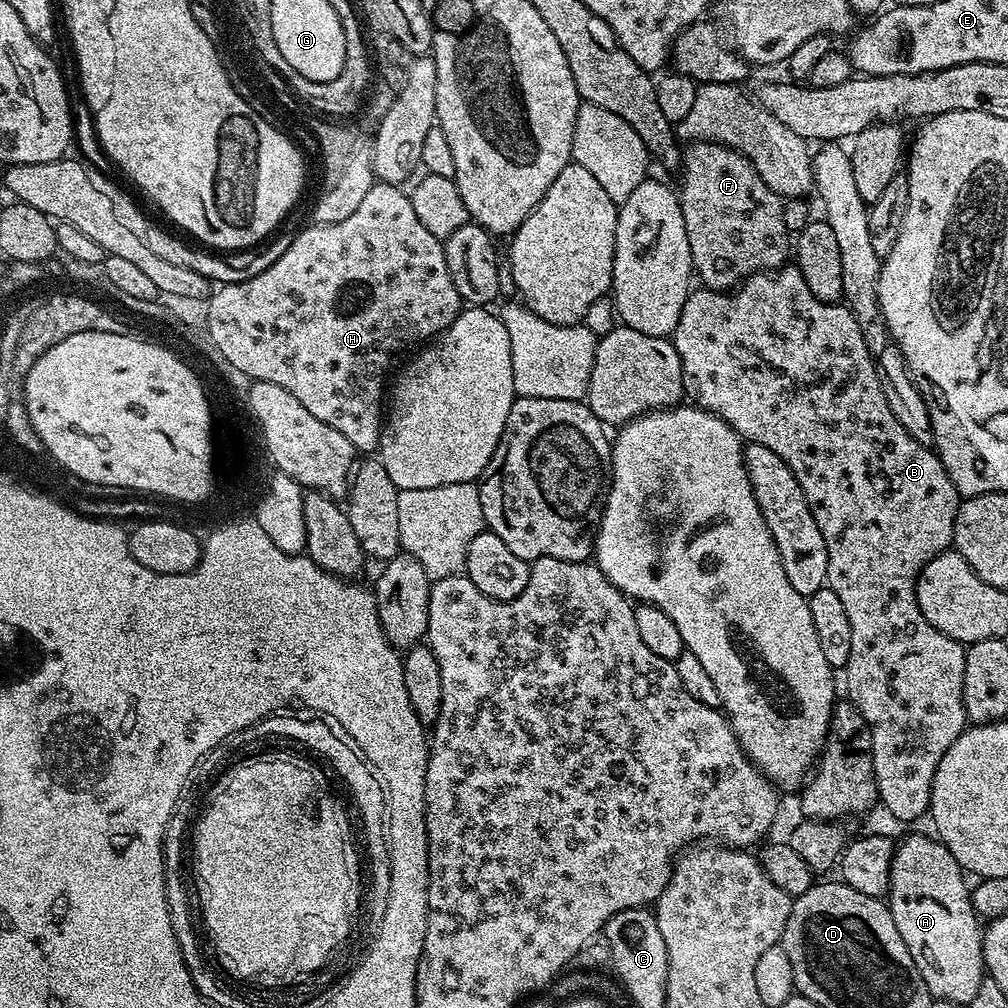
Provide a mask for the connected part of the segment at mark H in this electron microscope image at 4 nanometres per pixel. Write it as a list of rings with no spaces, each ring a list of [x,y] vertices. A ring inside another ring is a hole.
[[[377,182],[373,184],[371,190],[366,193],[366,199],[358,205],[358,210],[354,210],[354,214],[350,214],[350,218],[345,218],[343,222],[334,222],[333,224],[317,224],[312,222],[309,223],[309,225],[309,228],[302,229],[301,232],[289,242],[288,249],[286,249],[280,257],[277,255],[275,259],[273,259],[270,267],[266,270],[262,270],[262,274],[254,274],[254,278],[243,280],[242,282],[219,285],[219,287],[207,297],[206,323],[210,335],[214,340],[214,344],[218,346],[219,350],[222,350],[223,357],[225,357],[235,369],[242,370],[242,374],[246,374],[250,381],[265,380],[266,382],[274,382],[278,386],[282,386],[282,390],[290,390],[290,394],[294,394],[294,398],[298,398],[298,402],[302,402],[302,406],[306,406],[306,410],[310,410],[310,414],[314,414],[314,418],[318,418],[318,422],[326,422],[326,426],[334,426],[334,430],[338,430],[338,434],[342,434],[342,438],[346,438],[346,442],[350,442],[357,453],[368,452],[364,454],[372,454],[375,453],[380,446],[380,429],[382,427],[382,404],[380,408],[380,395],[382,395],[383,392],[385,395],[386,392],[386,384],[384,388],[384,371],[391,366],[392,359],[394,359],[403,348],[408,348],[411,344],[418,343],[419,340],[424,340],[423,342],[431,341],[433,338],[439,336],[441,332],[445,332],[450,326],[450,322],[454,322],[454,318],[462,310],[462,301],[458,290],[454,290],[454,282],[450,278],[450,270],[446,266],[446,254],[444,253],[442,241],[434,234],[430,234],[430,230],[426,230],[426,226],[422,226],[422,221],[419,220],[418,214],[414,214],[412,197],[403,187]]]

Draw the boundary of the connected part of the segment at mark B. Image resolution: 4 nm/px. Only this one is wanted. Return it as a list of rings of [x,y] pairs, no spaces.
[[[785,266],[771,272],[755,272],[743,284],[732,290],[717,290],[703,286],[689,291],[686,302],[682,306],[682,314],[678,318],[678,326],[671,334],[672,345],[678,350],[678,358],[682,362],[684,390],[689,397],[696,396],[695,403],[722,418],[740,436],[741,441],[748,444],[761,444],[766,450],[774,450],[786,466],[798,478],[798,486],[802,486],[802,494],[806,494],[806,502],[810,506],[810,514],[814,514],[814,522],[818,522],[818,530],[822,530],[822,538],[826,542],[826,558],[828,559],[827,587],[838,594],[842,606],[846,606],[846,618],[850,618],[850,662],[842,669],[844,688],[848,691],[847,703],[852,704],[866,718],[870,726],[870,742],[874,758],[874,778],[880,795],[879,803],[896,820],[916,820],[929,811],[932,803],[932,783],[934,774],[950,746],[962,735],[969,723],[968,715],[962,702],[962,678],[966,674],[965,645],[954,638],[946,638],[922,614],[916,597],[916,583],[920,572],[938,554],[949,551],[953,547],[954,518],[960,509],[962,499],[960,491],[954,486],[950,474],[942,466],[940,457],[927,444],[920,444],[894,418],[894,410],[884,397],[880,379],[876,373],[876,361],[872,359],[866,346],[866,338],[862,338],[862,330],[854,318],[854,314],[843,302],[819,300],[810,294],[810,286],[802,278],[800,269]]]

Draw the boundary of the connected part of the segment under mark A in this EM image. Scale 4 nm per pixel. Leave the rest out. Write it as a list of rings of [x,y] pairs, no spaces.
[[[916,832],[895,845],[886,893],[886,903],[892,911],[894,926],[898,926],[898,934],[902,934],[902,942],[906,942],[906,950],[910,950],[910,958],[914,958],[914,966],[918,966],[918,974],[922,974],[922,982],[926,982],[933,1000],[954,1002],[957,1006],[974,1002],[978,986],[982,986],[986,979],[982,920],[976,915],[970,884],[964,879],[966,876],[960,863],[939,838]]]

